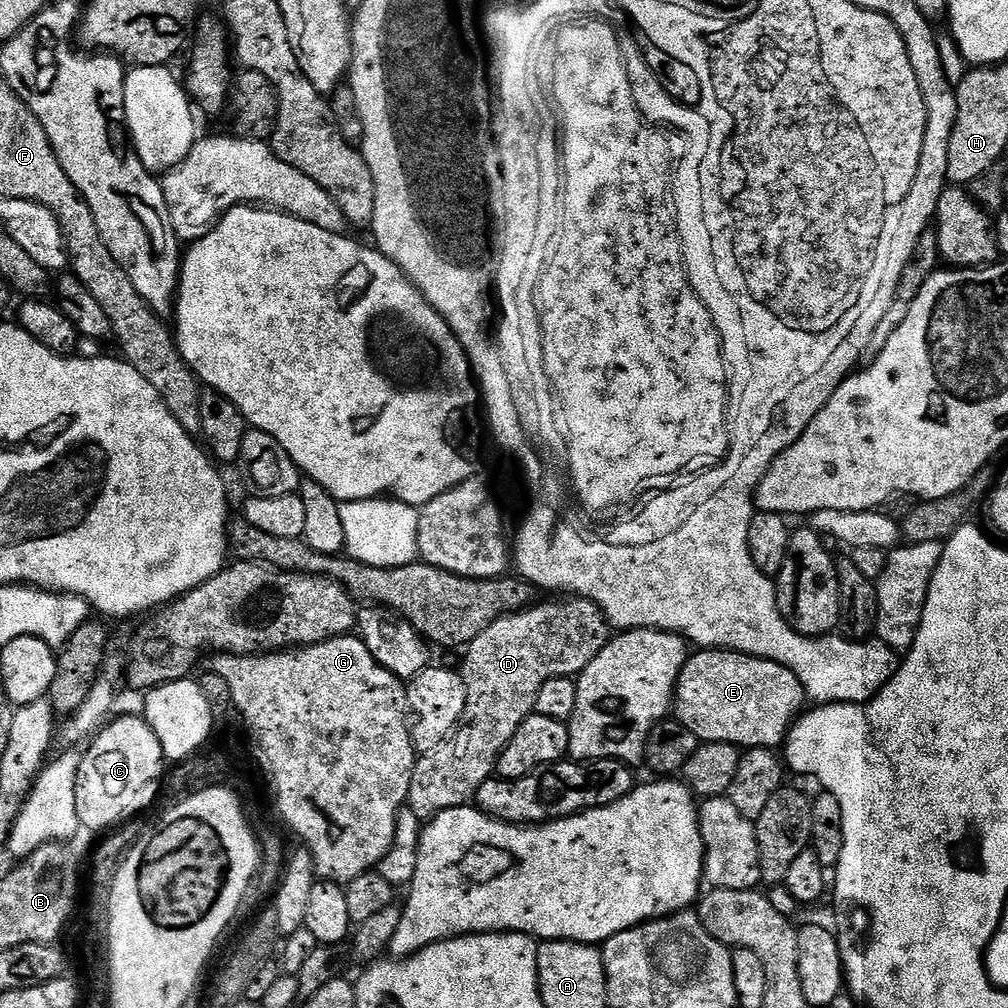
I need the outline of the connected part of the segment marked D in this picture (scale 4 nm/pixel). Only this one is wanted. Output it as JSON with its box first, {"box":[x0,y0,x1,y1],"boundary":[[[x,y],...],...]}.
{"box":[407,598,610,818],"boundary":[[[583,598],[548,599],[552,600],[545,604],[537,602],[531,608],[523,608],[520,612],[494,622],[494,626],[486,626],[486,630],[482,630],[474,642],[466,645],[462,667],[466,686],[464,717],[449,739],[417,759],[407,805],[418,817],[431,818],[451,808],[465,807],[475,797],[482,782],[493,779],[498,758],[502,750],[506,750],[510,738],[518,734],[518,726],[522,726],[522,722],[535,713],[538,690],[542,690],[542,685],[550,682],[550,678],[579,677],[608,645],[610,625],[604,617],[604,611],[594,602]]]}

